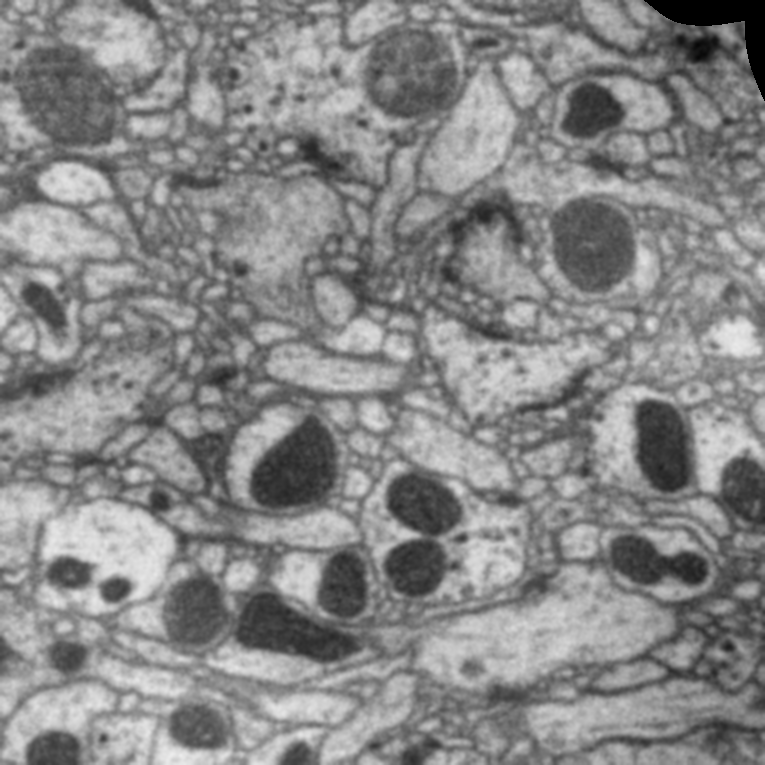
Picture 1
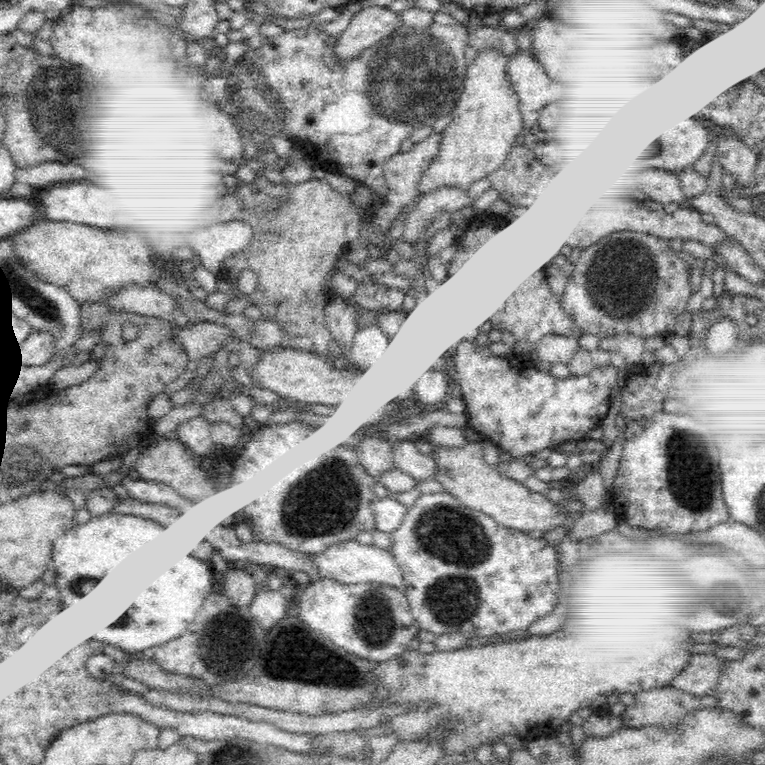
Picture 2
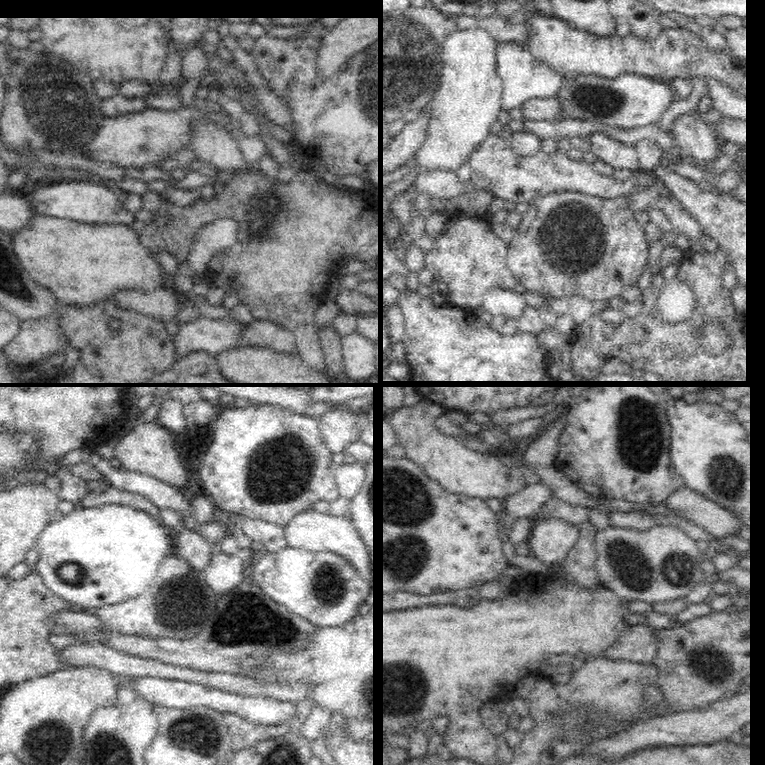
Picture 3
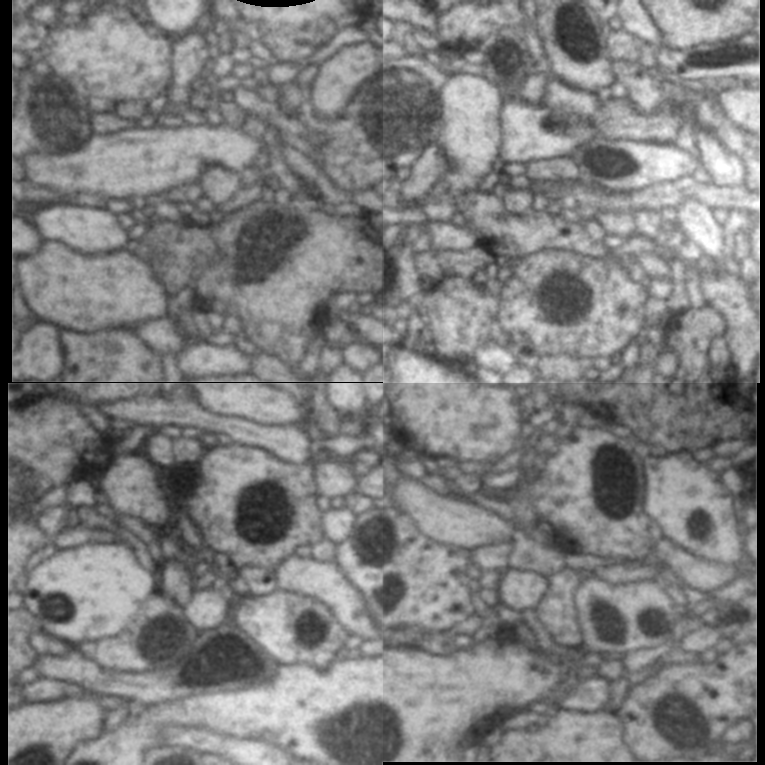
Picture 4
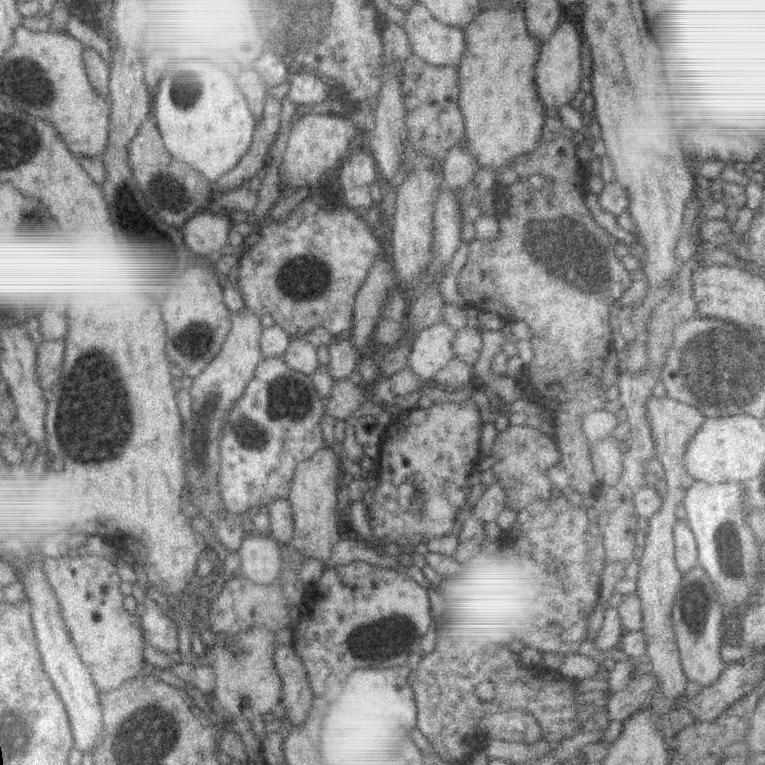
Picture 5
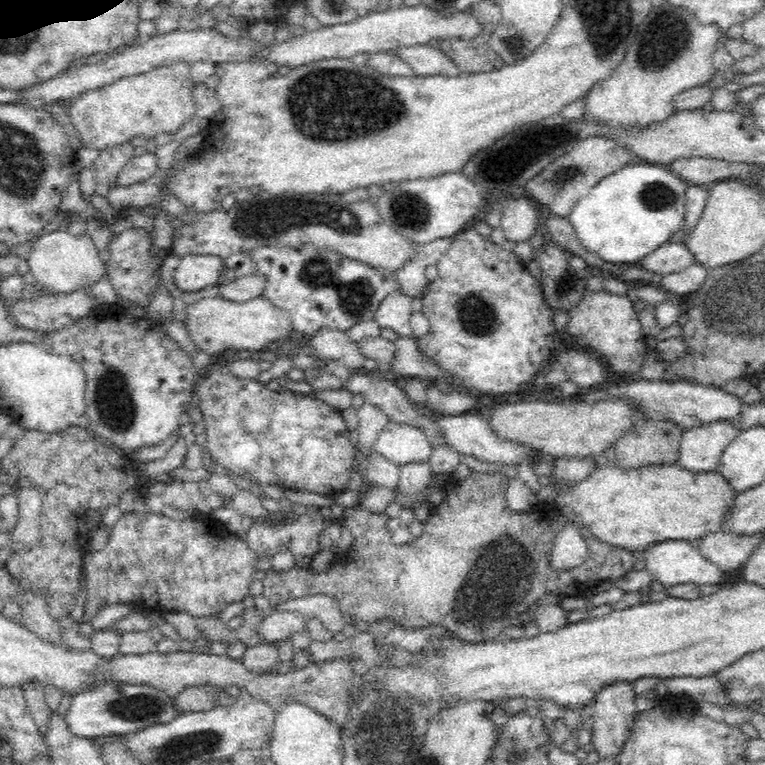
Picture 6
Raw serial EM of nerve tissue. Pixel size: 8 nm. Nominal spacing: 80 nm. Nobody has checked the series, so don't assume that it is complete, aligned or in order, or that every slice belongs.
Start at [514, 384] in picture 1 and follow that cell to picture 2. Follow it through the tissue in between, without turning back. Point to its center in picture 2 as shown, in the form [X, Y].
[523, 411]

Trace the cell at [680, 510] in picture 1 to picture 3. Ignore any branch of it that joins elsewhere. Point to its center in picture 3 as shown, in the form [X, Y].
[719, 522]

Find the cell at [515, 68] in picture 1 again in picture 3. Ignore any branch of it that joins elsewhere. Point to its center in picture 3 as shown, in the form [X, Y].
[524, 78]

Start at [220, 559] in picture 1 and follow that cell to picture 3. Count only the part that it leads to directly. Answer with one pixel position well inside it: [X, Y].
[193, 546]

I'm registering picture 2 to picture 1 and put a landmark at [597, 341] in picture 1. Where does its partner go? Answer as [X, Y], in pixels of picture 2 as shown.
[627, 375]

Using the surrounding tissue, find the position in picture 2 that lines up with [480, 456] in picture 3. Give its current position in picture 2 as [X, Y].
[530, 490]

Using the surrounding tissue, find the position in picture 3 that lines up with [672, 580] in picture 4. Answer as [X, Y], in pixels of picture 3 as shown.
[697, 524]

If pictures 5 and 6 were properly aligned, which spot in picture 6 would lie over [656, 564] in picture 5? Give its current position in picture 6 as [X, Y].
[189, 667]

